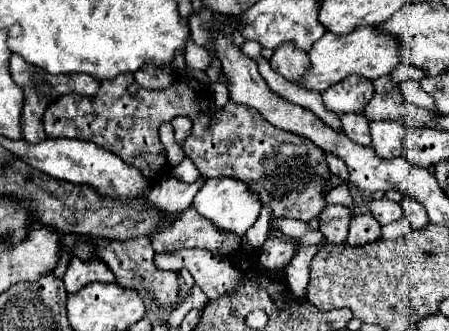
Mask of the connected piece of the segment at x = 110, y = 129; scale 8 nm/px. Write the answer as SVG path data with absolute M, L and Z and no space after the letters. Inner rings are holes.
M119 74L113 80L103 80L101 88L95 96L81 96L81 94L61 96L45 110L43 124L45 124L47 138L91 140L91 142L99 144L101 148L119 154L129 166L135 166L143 174L143 178L147 178L151 184L155 184L155 182L159 182L157 178L161 176L165 162L167 162L167 154L165 154L163 144L159 140L157 128L161 126L161 122L175 118L175 114L181 114L193 122L191 134L181 142L181 146L183 146L185 154L193 160L193 164L199 168L201 176L205 176L205 178L227 176L227 178L235 178L235 180L245 182L249 186L249 190L259 196L261 206L271 208L271 212L273 212L271 218L295 218L295 220L309 222L309 220L317 218L317 214L321 214L321 210L325 208L327 194L323 194L323 182L327 182L327 174L331 174L331 172L327 168L325 152L317 144L313 144L311 140L271 126L267 120L263 120L261 114L257 114L249 106L235 104L229 100L227 106L215 108L215 102L207 90L203 90L203 88L195 90L183 78L177 78L171 86L167 86L167 90L137 90L135 96L131 96L127 92L127 88L131 84L133 84L133 74Z

